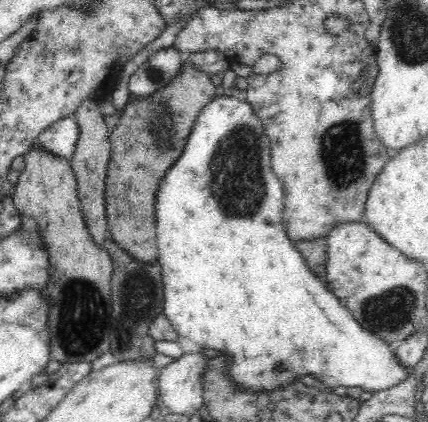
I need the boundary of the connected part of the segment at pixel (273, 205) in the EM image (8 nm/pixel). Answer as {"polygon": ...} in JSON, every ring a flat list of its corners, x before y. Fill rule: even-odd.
{"polygon":[[226,95,217,96,209,101,208,105,199,113,195,126,191,129,187,143,179,156,179,159,169,167,164,179,160,183,160,189,155,196,155,223,157,234,157,261,162,270,163,284,163,311,167,320,171,321,173,330,181,337,189,339,204,347,215,349,226,359,230,359,230,367,226,372,234,383,238,383,242,389,250,391,273,391,273,389,285,389,295,379,312,375,316,381,325,383,328,390,333,388,362,387,365,391,376,392,399,385,401,381,412,372,405,369,396,358,394,346,385,343,375,334,361,328,354,319,353,314,339,301,338,297,326,287,324,279,319,278,306,264,303,256,294,247,286,234,283,225,283,185,272,172,270,166,270,139,263,131,263,124,255,116,253,108,246,102]]}

